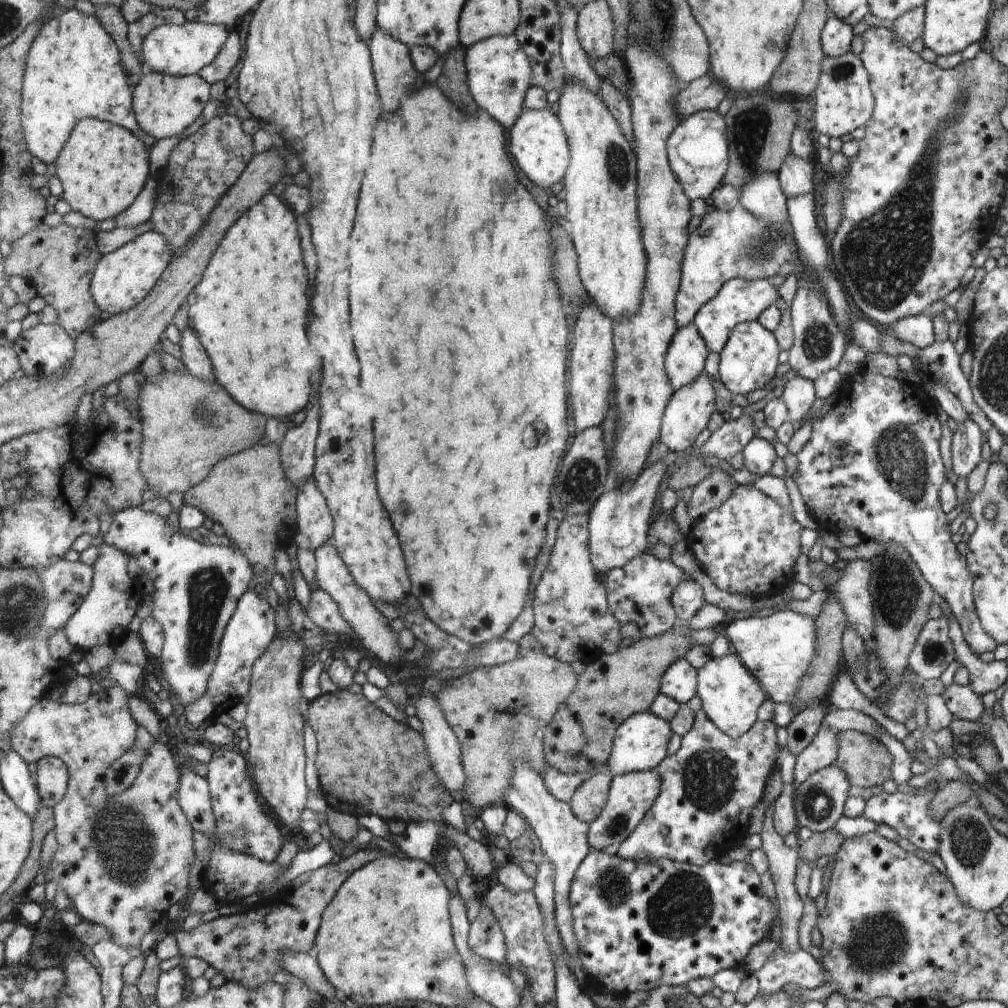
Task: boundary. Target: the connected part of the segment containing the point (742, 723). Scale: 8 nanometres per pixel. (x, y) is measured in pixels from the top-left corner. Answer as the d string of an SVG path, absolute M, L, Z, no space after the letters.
M735 652L726 654L724 658L712 658L698 670L698 698L702 701L702 709L712 722L730 738L743 737L756 722L756 712L760 704L766 700L764 690L750 676Z

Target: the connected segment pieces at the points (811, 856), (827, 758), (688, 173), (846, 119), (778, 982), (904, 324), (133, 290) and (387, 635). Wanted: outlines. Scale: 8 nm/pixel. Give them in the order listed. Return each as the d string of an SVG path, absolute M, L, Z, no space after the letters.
M834 828L824 832L814 832L806 841L800 841L797 853L799 858L812 865L821 856L834 856L845 837L836 834Z
M821 725L818 734L798 756L794 767L793 780L795 785L808 780L818 770L835 764L839 756L838 732Z
M703 111L685 118L667 141L667 155L686 198L706 200L720 186L728 166L726 120L718 112Z
M851 50L842 56L827 56L822 62L822 76L814 90L813 119L820 134L832 138L846 136L858 126L864 126L872 116L875 100L868 82L866 68Z
M779 948L759 970L752 972L759 982L759 993L776 994L786 984L812 990L824 984L824 966L805 950L786 952Z
M928 312L916 316L909 316L904 320L898 320L894 326L890 326L892 334L902 342L914 344L918 348L928 348L934 344L933 319Z
M152 229L134 238L130 244L105 255L96 268L92 281L92 294L96 304L112 315L122 314L132 310L144 302L157 287L164 274L171 266L174 258L171 243L168 238Z
M330 540L328 544L322 544L318 550L315 550L316 558L316 582L319 588L327 592L342 612L342 616L346 618L346 622L352 626L354 636L358 638L358 647L366 648L374 653L374 655L388 664L408 664L401 660L402 652L406 652L398 645L398 632L392 630L388 624L388 619L374 607L373 600L366 594L363 588L360 588L350 572L344 561L338 556L338 550L334 546L334 542Z

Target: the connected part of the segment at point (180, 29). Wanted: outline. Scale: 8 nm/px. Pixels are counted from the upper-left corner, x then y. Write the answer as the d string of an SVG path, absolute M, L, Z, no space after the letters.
M189 20L182 25L159 26L146 37L144 52L146 66L153 72L172 76L200 75L203 68L210 66L223 52L231 31L222 24L208 24Z

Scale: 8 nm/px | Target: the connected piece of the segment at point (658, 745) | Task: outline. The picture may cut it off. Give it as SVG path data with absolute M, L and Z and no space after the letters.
M651 711L640 712L626 718L615 734L614 748L611 750L610 760L607 761L610 773L616 776L630 772L655 770L668 754L666 752L668 738L670 738L670 730L668 730L666 720L658 718Z

